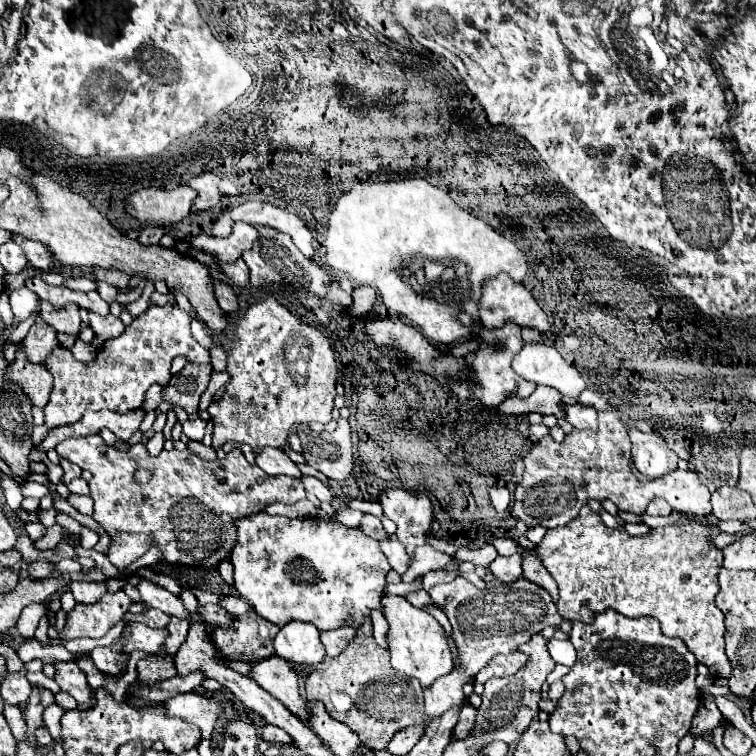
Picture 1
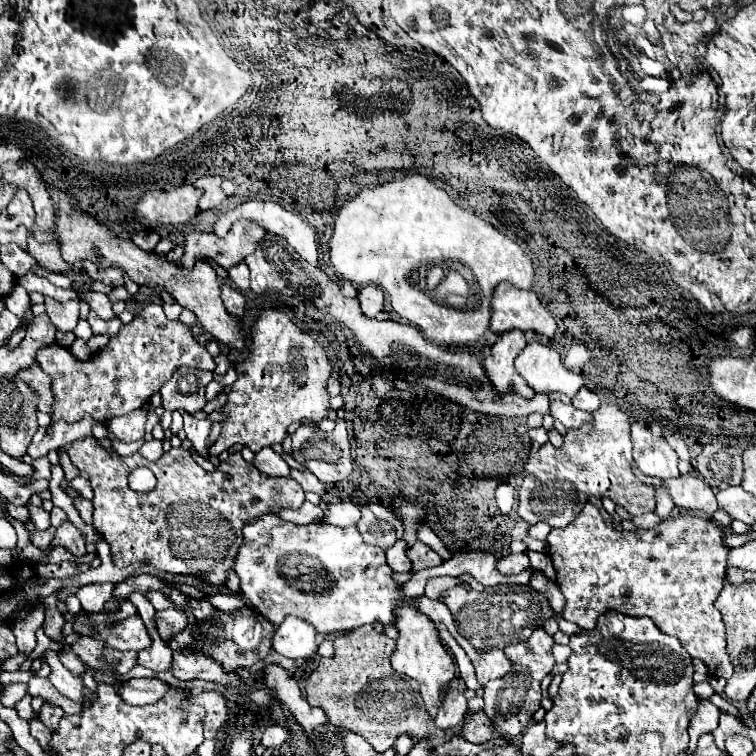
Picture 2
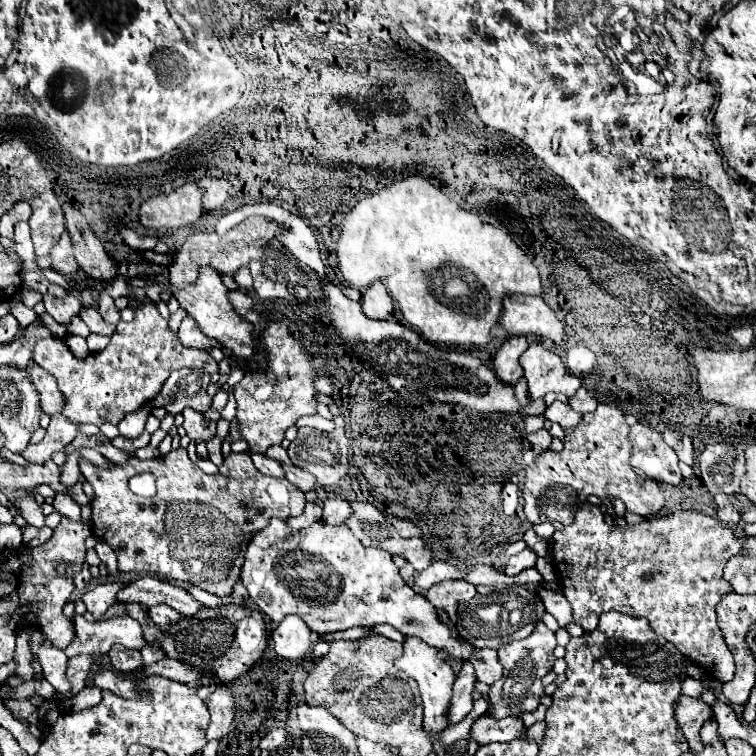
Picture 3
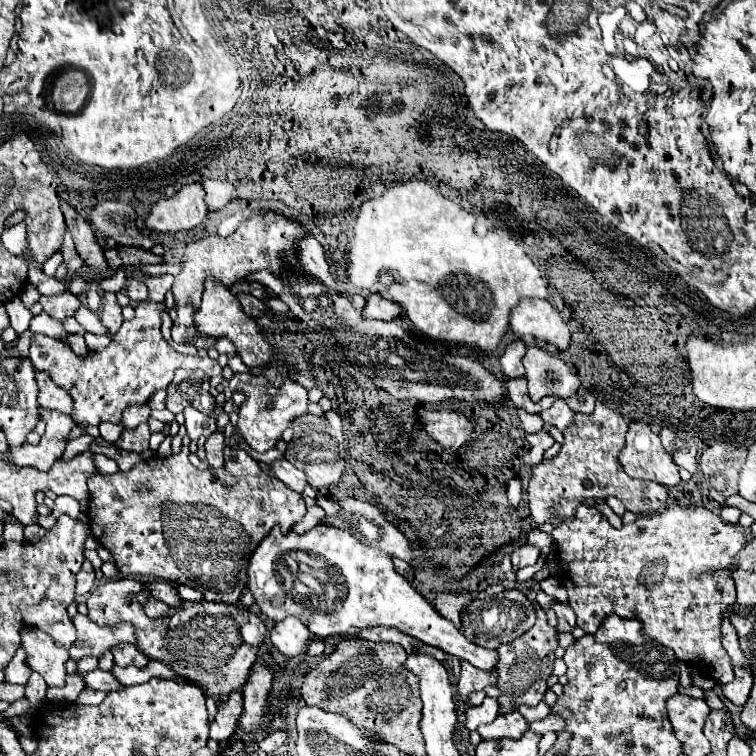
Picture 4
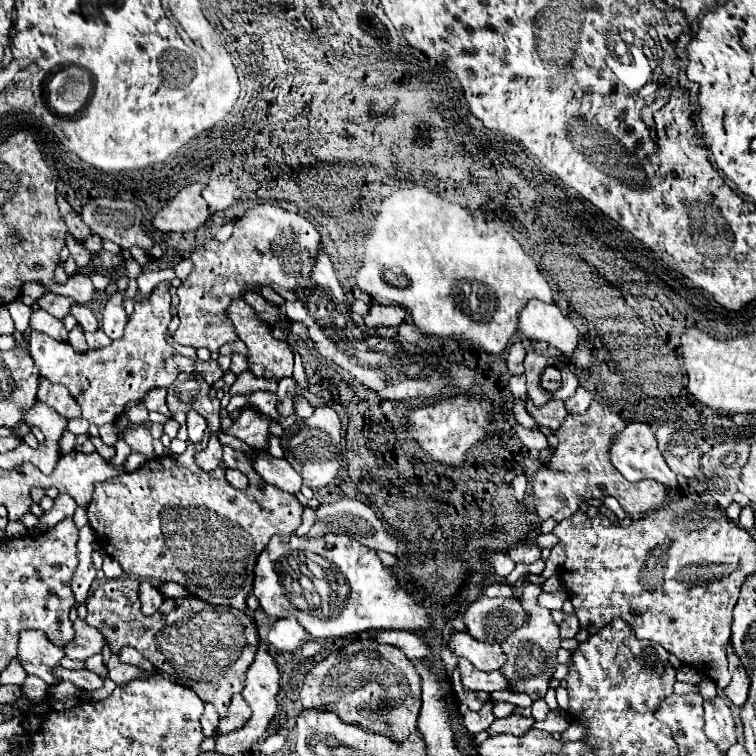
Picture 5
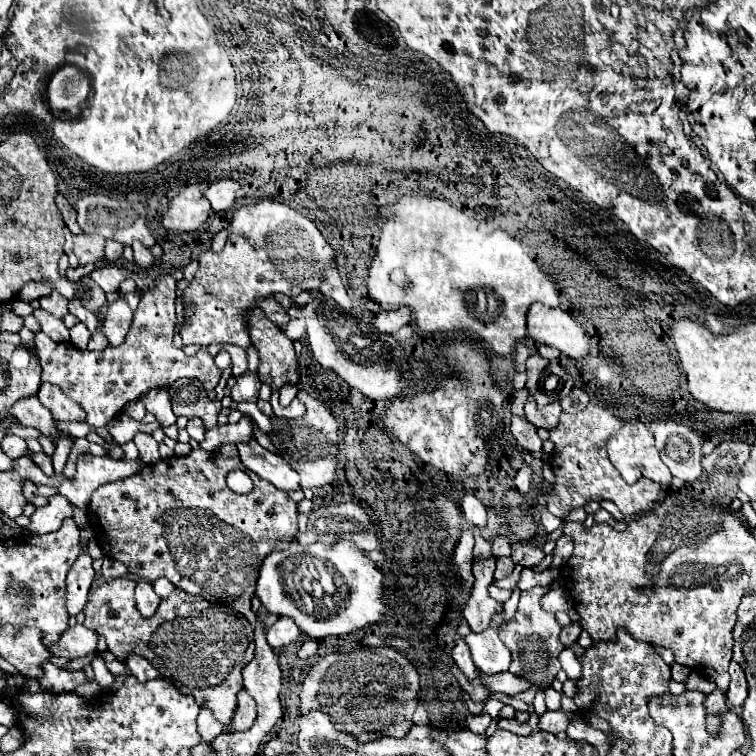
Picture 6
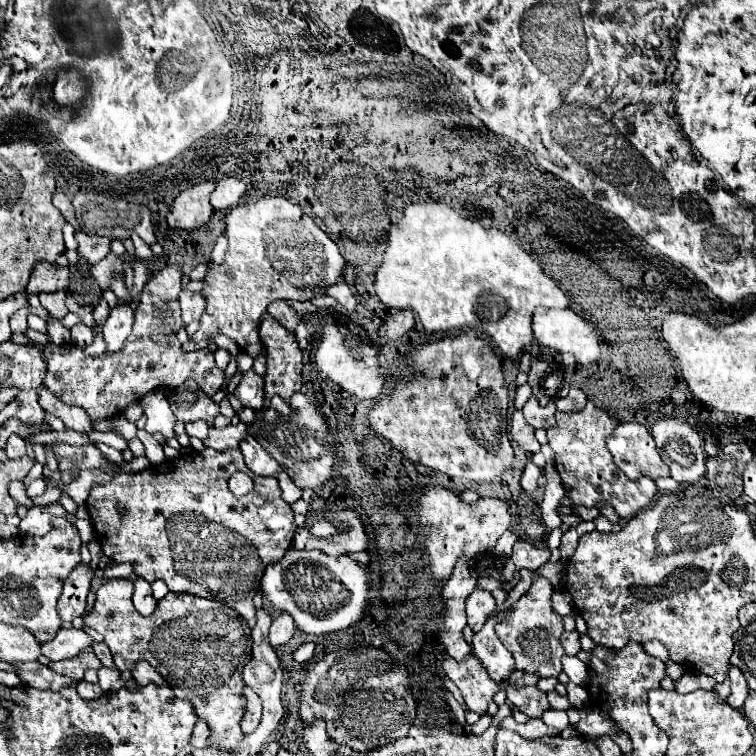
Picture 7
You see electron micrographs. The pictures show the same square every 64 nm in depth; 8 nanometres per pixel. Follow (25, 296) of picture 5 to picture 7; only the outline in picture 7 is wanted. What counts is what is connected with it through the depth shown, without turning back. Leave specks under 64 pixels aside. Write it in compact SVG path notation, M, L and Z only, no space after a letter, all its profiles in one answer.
M36 262L32 268L32 276L28 282L26 292L38 294L38 292L52 292L52 290L64 290L70 283L68 268L60 268L52 262Z

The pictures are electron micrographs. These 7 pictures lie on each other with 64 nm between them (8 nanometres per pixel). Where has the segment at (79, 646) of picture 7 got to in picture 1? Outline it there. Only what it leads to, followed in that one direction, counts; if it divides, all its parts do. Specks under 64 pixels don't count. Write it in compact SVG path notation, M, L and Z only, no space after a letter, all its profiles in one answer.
M128 622L128 630L124 630L118 636L118 644L122 646L124 652L134 652L134 650L142 650L142 652L156 652L160 648L160 644L164 642L164 630L152 630L150 626L142 624L142 622Z

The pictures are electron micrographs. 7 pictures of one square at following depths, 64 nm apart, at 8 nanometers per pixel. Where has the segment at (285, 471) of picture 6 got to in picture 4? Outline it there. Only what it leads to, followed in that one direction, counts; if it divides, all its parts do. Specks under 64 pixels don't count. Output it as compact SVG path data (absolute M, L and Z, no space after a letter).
M284 458L270 462L268 468L270 468L270 472L268 472L270 478L280 480L284 486L288 486L290 490L294 490L294 492L298 492L298 494L300 494L300 492L304 490L304 486L308 484L306 478L304 478L304 474L302 474L302 470L294 468L294 466L292 466L288 460L284 460Z

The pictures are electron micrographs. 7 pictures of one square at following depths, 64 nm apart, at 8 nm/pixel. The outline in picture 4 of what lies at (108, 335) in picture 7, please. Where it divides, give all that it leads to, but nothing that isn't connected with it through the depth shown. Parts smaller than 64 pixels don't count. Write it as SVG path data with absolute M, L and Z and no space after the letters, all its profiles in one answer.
M106 293L102 298L102 310L100 310L100 320L102 320L102 326L110 332L110 334L116 334L124 322L122 318L122 310L120 310L120 304L116 300L115 293Z

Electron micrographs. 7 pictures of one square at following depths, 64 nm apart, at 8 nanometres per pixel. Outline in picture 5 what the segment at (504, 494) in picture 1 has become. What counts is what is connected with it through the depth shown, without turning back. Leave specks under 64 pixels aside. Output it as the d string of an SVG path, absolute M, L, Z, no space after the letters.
M522 472L514 476L514 480L512 480L512 490L514 490L514 498L516 498L518 502L524 498L524 492L526 492L526 484L528 484L528 480L526 480L526 476L524 476Z

